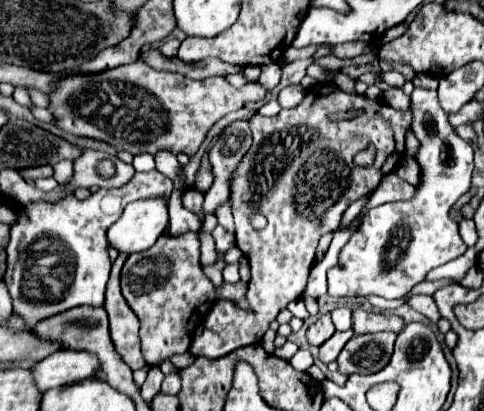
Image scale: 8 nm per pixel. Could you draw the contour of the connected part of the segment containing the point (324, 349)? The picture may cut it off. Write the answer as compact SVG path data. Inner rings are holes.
M336 332L332 338L328 338L326 344L322 344L318 348L318 358L324 362L324 364L330 364L338 358L340 350L346 346L346 342L352 338L354 332Z

